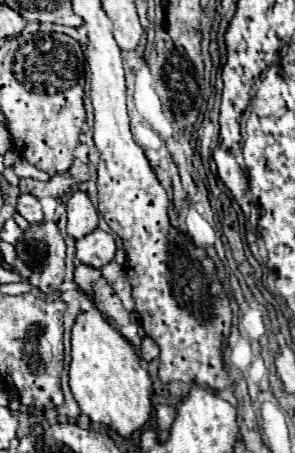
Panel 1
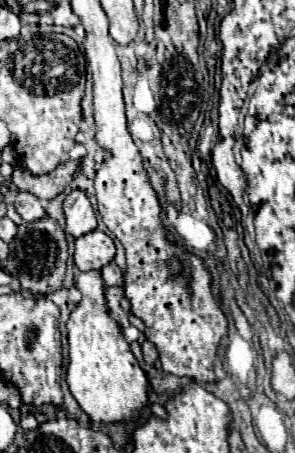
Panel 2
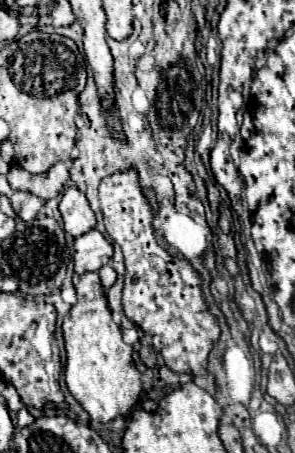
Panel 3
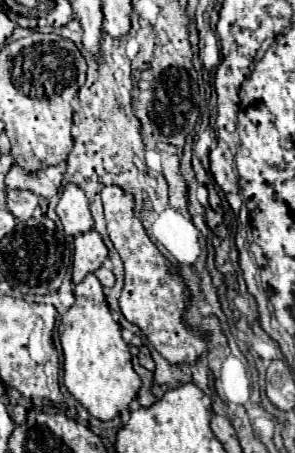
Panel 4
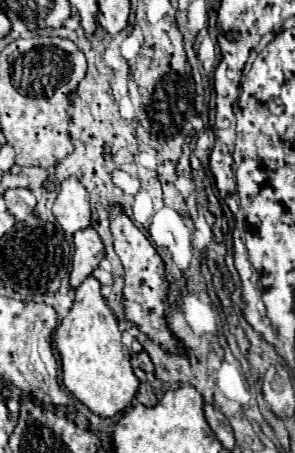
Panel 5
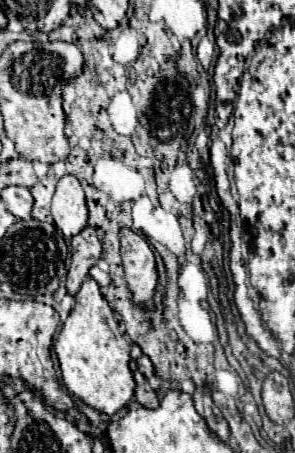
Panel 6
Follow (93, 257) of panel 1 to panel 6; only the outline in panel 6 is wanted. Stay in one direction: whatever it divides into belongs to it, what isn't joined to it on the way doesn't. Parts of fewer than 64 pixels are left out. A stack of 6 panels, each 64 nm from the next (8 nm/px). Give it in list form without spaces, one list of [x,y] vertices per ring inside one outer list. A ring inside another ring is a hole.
[[[92,226],[84,228],[72,238],[72,264],[66,280],[68,294],[74,296],[80,290],[80,284],[86,280],[88,270],[100,260],[100,256],[102,256],[102,244]]]

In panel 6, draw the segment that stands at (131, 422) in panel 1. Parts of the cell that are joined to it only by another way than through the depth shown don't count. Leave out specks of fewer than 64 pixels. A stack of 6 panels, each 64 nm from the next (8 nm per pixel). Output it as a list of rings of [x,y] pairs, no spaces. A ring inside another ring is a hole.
[[[88,276],[74,298],[76,304],[54,340],[62,380],[70,394],[78,396],[90,408],[112,416],[134,396],[136,380],[130,370],[130,344],[124,340],[114,312],[108,308],[108,302],[94,278]]]

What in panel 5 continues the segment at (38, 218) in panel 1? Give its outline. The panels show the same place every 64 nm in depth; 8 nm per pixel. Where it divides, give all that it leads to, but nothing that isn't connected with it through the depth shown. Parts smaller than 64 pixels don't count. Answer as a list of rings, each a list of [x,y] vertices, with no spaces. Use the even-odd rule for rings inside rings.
[[[26,188],[6,190],[4,200],[6,200],[8,212],[16,220],[26,220],[34,212],[34,208],[36,208],[36,196],[30,190],[26,190]]]

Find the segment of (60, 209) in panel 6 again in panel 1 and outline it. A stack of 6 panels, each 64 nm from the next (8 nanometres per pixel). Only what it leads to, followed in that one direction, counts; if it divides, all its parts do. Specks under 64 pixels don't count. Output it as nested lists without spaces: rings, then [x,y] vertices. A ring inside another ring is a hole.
[[[76,190],[66,206],[68,206],[68,228],[66,228],[66,232],[72,238],[80,240],[98,228],[98,212],[84,192]]]

